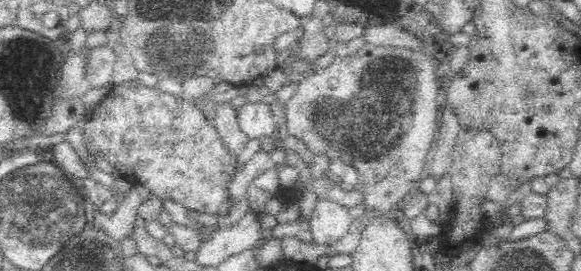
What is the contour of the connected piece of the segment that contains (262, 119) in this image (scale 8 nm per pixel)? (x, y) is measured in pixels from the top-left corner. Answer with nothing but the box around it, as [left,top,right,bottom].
[236,100,276,140]

